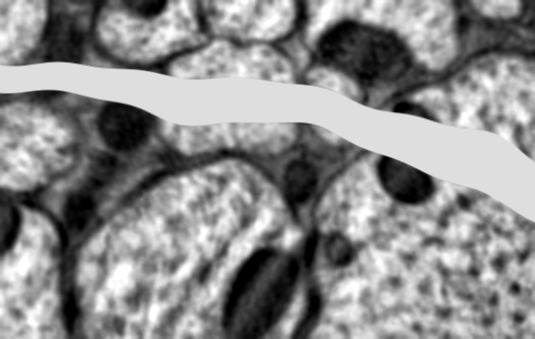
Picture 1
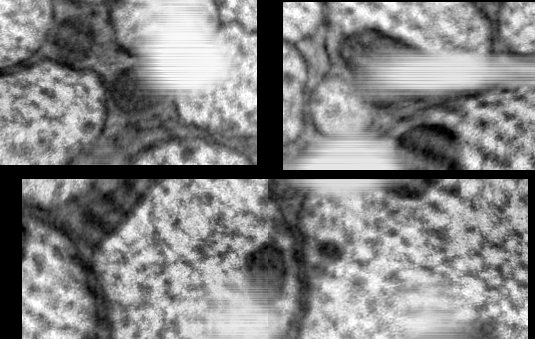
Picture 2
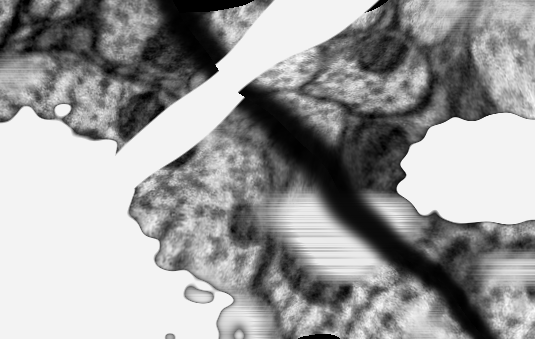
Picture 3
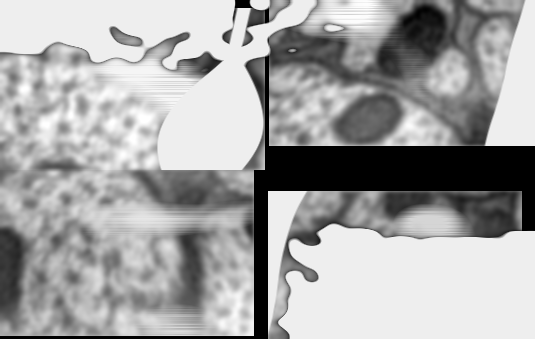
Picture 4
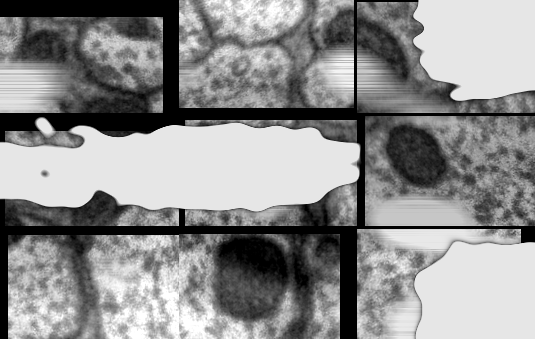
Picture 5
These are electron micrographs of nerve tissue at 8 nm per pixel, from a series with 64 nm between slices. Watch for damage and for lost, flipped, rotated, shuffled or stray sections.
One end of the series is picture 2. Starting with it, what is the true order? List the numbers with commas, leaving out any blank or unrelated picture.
2, 5, 4, 1, 3

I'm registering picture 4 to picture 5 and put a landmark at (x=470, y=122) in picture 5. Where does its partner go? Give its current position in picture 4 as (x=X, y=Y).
(x=318, y=87)

